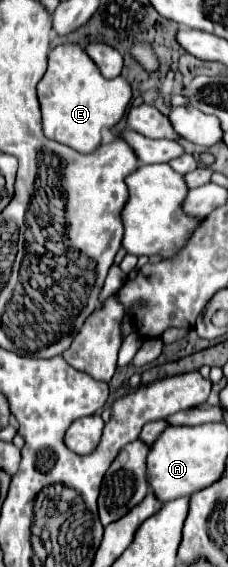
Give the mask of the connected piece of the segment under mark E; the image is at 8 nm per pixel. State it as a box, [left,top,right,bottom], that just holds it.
[37,43,133,153]

